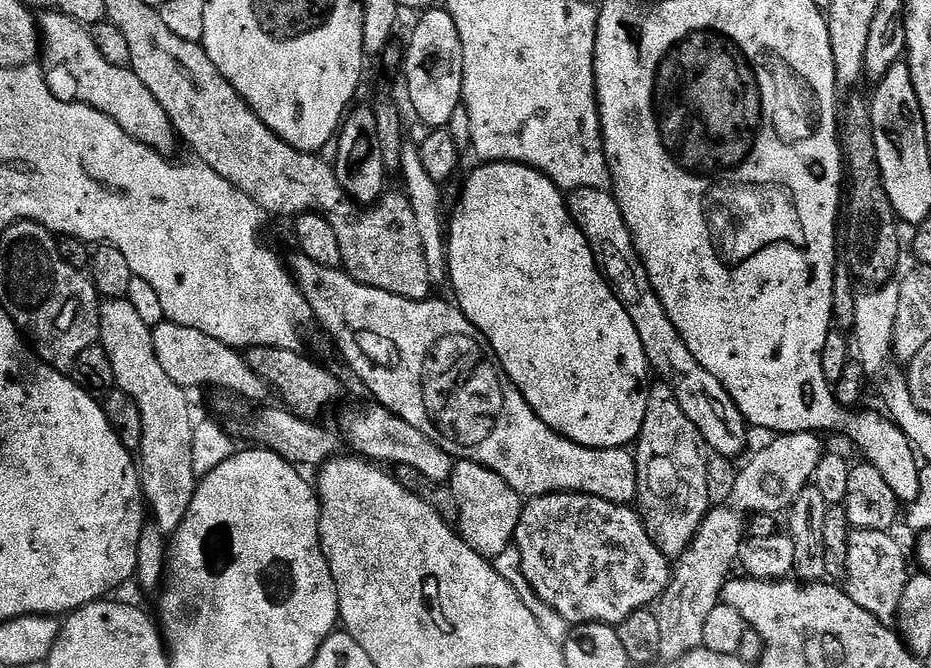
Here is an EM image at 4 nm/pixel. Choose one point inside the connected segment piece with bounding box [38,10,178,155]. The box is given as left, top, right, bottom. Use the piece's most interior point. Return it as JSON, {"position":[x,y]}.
{"position":[117,92]}

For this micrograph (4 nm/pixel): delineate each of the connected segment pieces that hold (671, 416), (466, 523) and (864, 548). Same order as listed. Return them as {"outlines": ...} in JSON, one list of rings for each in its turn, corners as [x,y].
{"outlines":[[[[653,383],[648,390],[646,418],[642,422],[640,438],[634,444],[637,468],[637,494],[634,504],[644,520],[650,538],[669,558],[679,558],[687,552],[697,530],[708,517],[708,456],[710,457],[710,452],[706,447],[706,439],[677,402],[672,385]]],[[[466,459],[457,461],[450,475],[450,490],[458,512],[458,534],[480,556],[489,560],[496,559],[515,539],[523,499],[500,475]]],[[[853,529],[848,536],[845,592],[862,609],[876,615],[881,615],[884,607],[893,609],[899,605],[901,593],[910,577],[909,571],[906,572],[904,552],[891,536],[887,531],[872,529]]]]}

